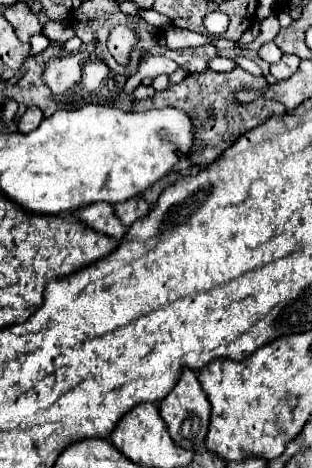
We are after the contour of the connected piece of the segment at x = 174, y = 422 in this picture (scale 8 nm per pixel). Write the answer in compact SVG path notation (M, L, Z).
M182 369L182 375L174 389L160 401L160 415L168 425L168 431L172 439L192 451L206 451L204 447L204 437L208 433L208 419L210 419L210 401L192 369Z

